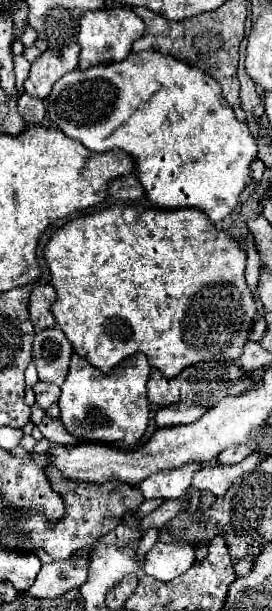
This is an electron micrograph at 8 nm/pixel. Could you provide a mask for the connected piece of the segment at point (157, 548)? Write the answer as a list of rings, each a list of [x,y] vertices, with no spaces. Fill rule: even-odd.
[[[156,543],[146,555],[146,575],[158,581],[172,581],[194,563],[194,549],[184,543]]]

